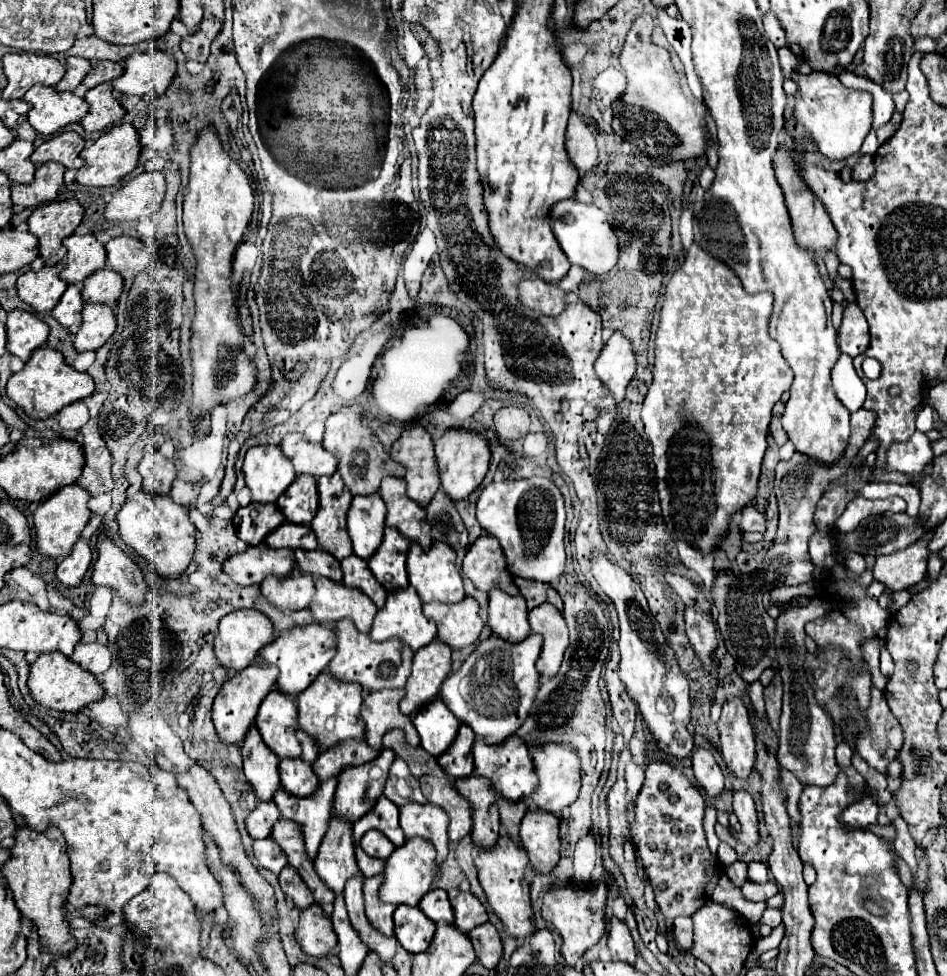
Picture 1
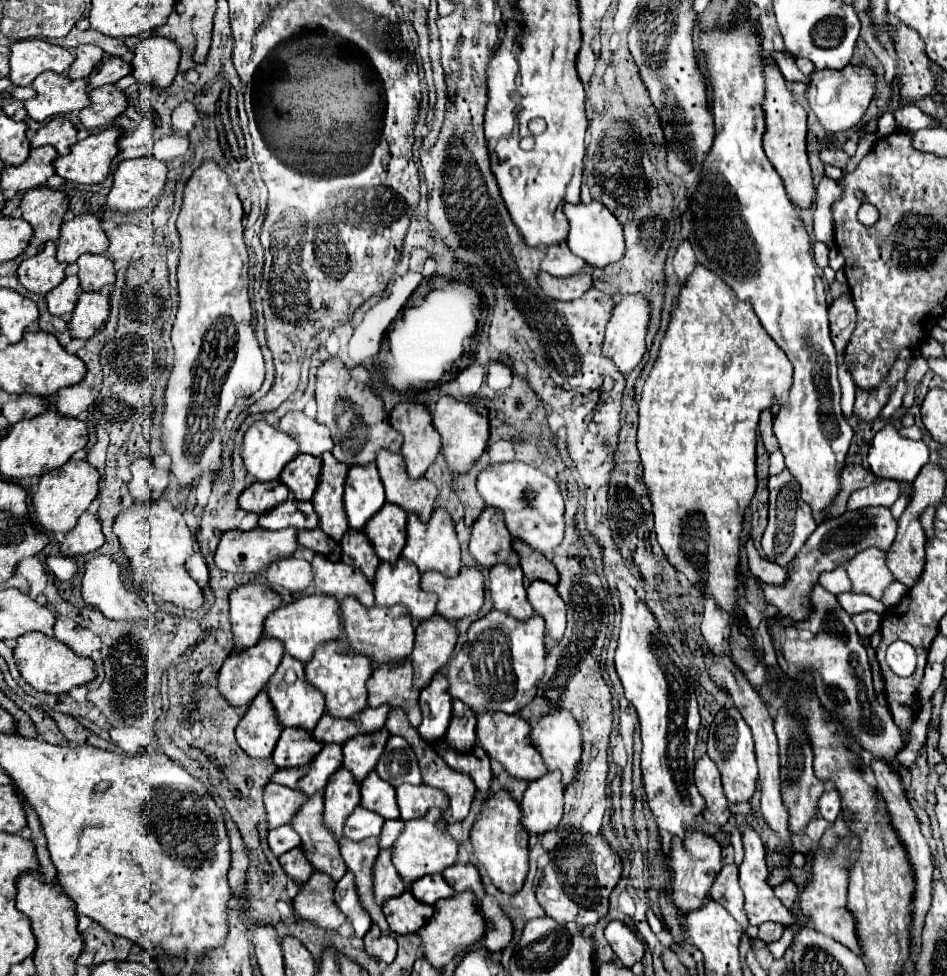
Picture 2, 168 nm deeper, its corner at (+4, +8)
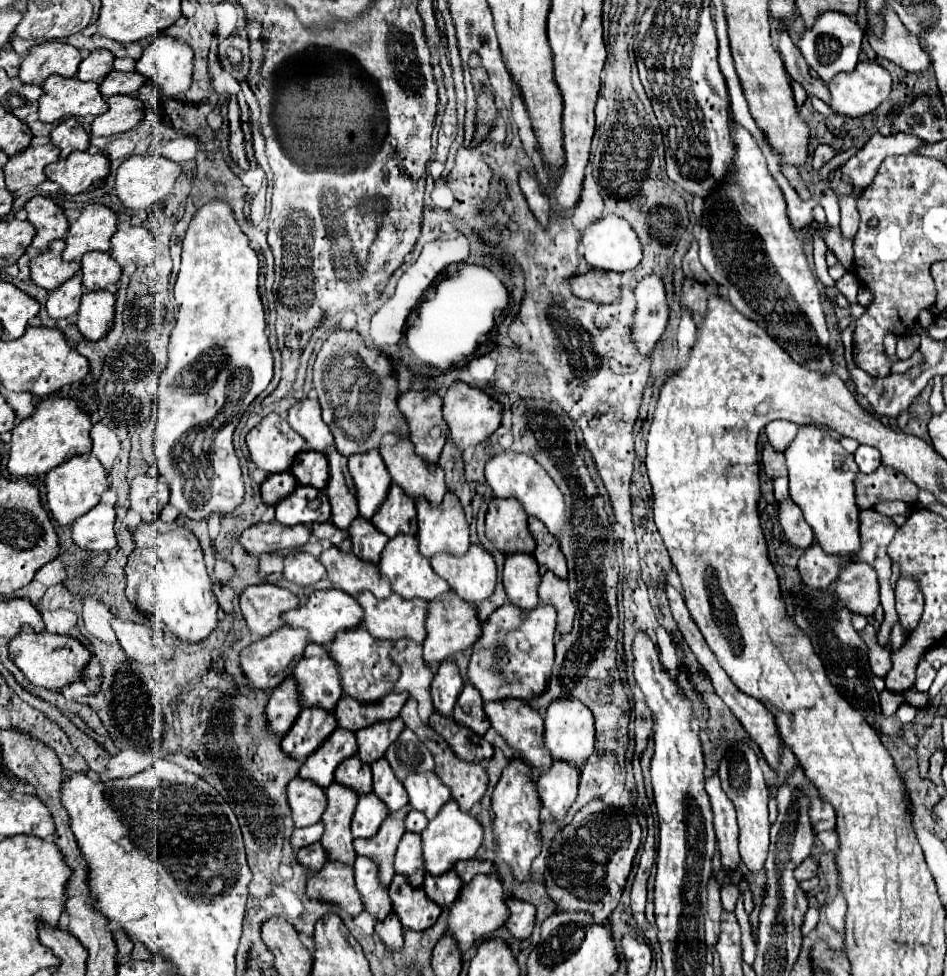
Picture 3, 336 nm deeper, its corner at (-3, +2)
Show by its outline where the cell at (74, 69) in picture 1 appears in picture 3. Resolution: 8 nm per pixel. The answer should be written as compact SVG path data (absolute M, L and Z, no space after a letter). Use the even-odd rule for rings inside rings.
M96 49L92 51L82 63L80 69L76 73L76 77L80 81L94 81L94 83L102 83L102 79L114 69L114 55L108 49Z

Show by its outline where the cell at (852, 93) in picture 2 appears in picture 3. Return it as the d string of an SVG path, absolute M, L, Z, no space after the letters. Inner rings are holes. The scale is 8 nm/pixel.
M860 61L852 73L838 73L830 83L828 89L832 93L832 109L844 117L862 117L874 111L886 97L890 95L892 77L890 73L880 67L876 61Z

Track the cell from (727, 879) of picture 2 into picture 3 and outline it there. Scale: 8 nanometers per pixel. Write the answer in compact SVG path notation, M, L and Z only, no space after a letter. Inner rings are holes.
M734 883L724 885L722 887L722 905L724 905L724 909L726 911L734 911L736 901L738 901L738 887Z

